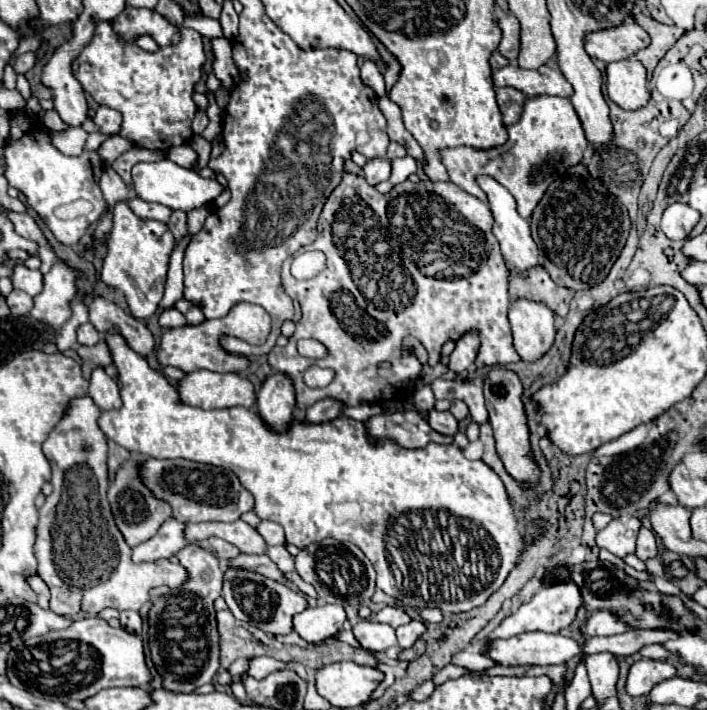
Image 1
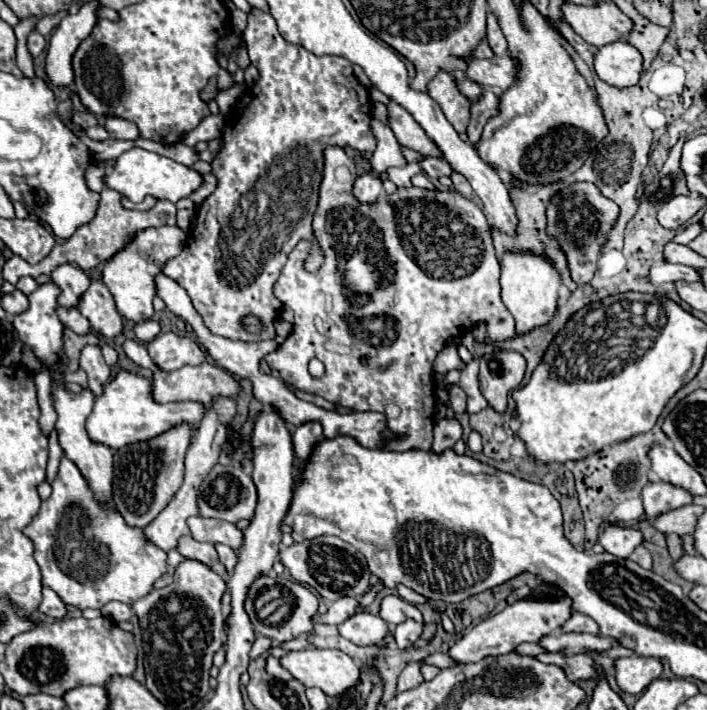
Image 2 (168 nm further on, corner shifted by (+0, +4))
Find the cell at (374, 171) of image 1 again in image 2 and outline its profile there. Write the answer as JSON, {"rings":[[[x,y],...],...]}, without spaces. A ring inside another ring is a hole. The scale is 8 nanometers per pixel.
{"rings":[[[373,172],[361,174],[353,186],[353,194],[361,202],[375,202],[381,196],[381,190],[383,190],[383,180]]]}

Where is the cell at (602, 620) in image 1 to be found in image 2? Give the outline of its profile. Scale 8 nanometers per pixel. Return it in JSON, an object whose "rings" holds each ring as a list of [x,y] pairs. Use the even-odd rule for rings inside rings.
{"rings":[[[573,612],[571,618],[563,624],[563,630],[565,632],[595,632],[599,634],[599,626],[595,624],[595,620],[591,620],[589,616],[583,616],[579,612]]]}

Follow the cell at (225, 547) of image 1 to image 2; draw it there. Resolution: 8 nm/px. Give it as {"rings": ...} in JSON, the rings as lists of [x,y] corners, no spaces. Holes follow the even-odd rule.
{"rings":[[[215,544],[215,548],[217,548],[217,554],[219,554],[219,560],[227,566],[229,572],[233,572],[233,568],[235,568],[235,560],[237,560],[237,552],[235,552],[233,548],[225,546],[225,544]]]}

